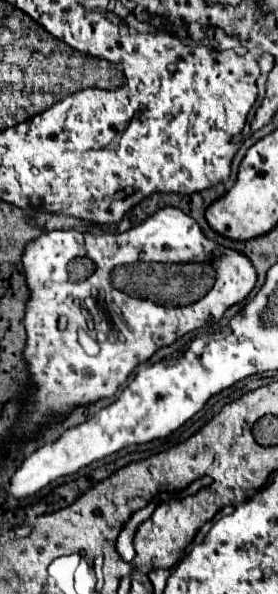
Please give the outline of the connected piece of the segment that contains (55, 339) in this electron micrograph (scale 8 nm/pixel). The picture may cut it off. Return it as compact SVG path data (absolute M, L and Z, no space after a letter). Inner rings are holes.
M162 208L158 212L154 212L150 218L146 218L142 224L122 232L122 234L88 234L88 232L78 232L78 230L54 230L48 234L42 234L40 238L32 240L26 250L24 250L24 270L26 270L26 282L28 288L32 290L32 296L28 300L28 308L26 308L26 316L24 316L24 324L26 324L26 332L28 332L28 344L24 350L24 358L30 364L30 380L36 386L34 396L30 398L32 404L30 406L30 414L28 420L20 422L16 428L16 436L22 440L34 438L36 430L40 426L44 426L50 416L64 416L72 410L72 406L76 404L88 404L88 402L96 402L100 398L110 398L114 396L114 392L118 390L120 384L126 382L128 374L140 364L146 362L158 348L172 344L176 338L184 336L186 332L192 332L196 328L202 326L210 326L214 322L218 322L222 318L222 314L226 312L226 308L230 308L236 302L242 302L252 288L256 286L256 270L250 262L250 258L238 250L232 248L224 248L218 246L216 242L212 242L210 238L204 236L200 224L184 214L180 208ZM204 260L218 260L218 280L212 286L212 290L200 298L198 302L190 304L190 306L174 306L174 310L166 310L166 306L156 304L152 300L140 300L136 296L130 296L126 292L120 292L116 288L112 288L110 284L110 274L114 268L124 266L124 264L134 264L134 262L204 262ZM98 288L104 290L108 294L108 304L110 304L110 318L112 318L112 328L108 332L106 342L100 344L100 352L96 356L88 356L84 354L82 346L78 344L78 328L82 326L80 316L76 314L76 308L80 308L76 302L84 300L90 296L90 290ZM60 314L68 316L68 328L66 330L58 330L56 318Z

